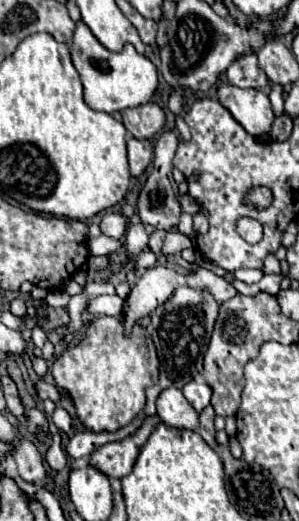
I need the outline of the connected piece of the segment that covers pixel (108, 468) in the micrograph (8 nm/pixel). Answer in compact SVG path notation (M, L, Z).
M156 416L146 418L144 424L132 436L96 448L90 454L88 464L94 466L96 470L100 470L108 478L124 478L124 476L128 476L132 472L132 466L134 466L136 458L138 458L140 446L148 440L148 436L156 428L156 424L158 424Z

